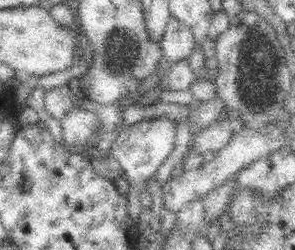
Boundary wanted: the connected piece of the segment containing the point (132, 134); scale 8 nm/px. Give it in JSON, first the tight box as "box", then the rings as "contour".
{"box":[111,119,175,222],"contour":[[[145,119],[141,122],[129,126],[123,126],[119,133],[116,134],[111,144],[112,158],[115,158],[121,166],[121,170],[126,173],[126,178],[130,182],[130,194],[128,196],[128,209],[130,215],[138,222],[137,214],[139,214],[139,188],[146,186],[145,180],[156,174],[157,169],[163,161],[172,152],[175,138],[175,125],[165,121],[165,119]]]}

